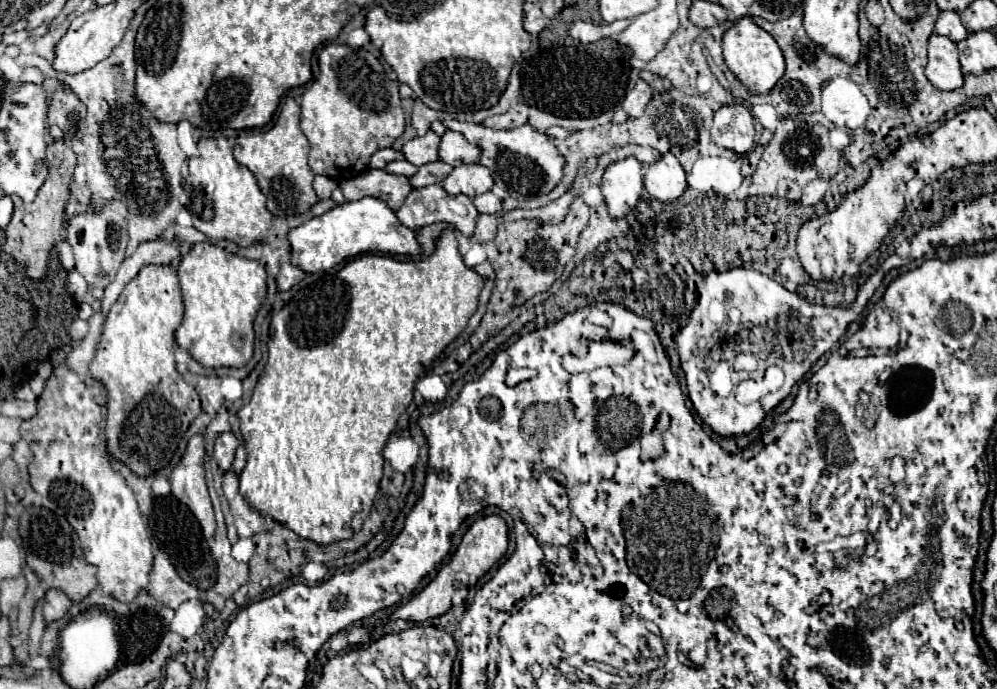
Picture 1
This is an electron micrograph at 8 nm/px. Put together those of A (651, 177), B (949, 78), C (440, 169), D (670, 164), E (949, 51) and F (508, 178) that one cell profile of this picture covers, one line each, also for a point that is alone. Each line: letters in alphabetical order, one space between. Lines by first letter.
A D
B E
C
F

